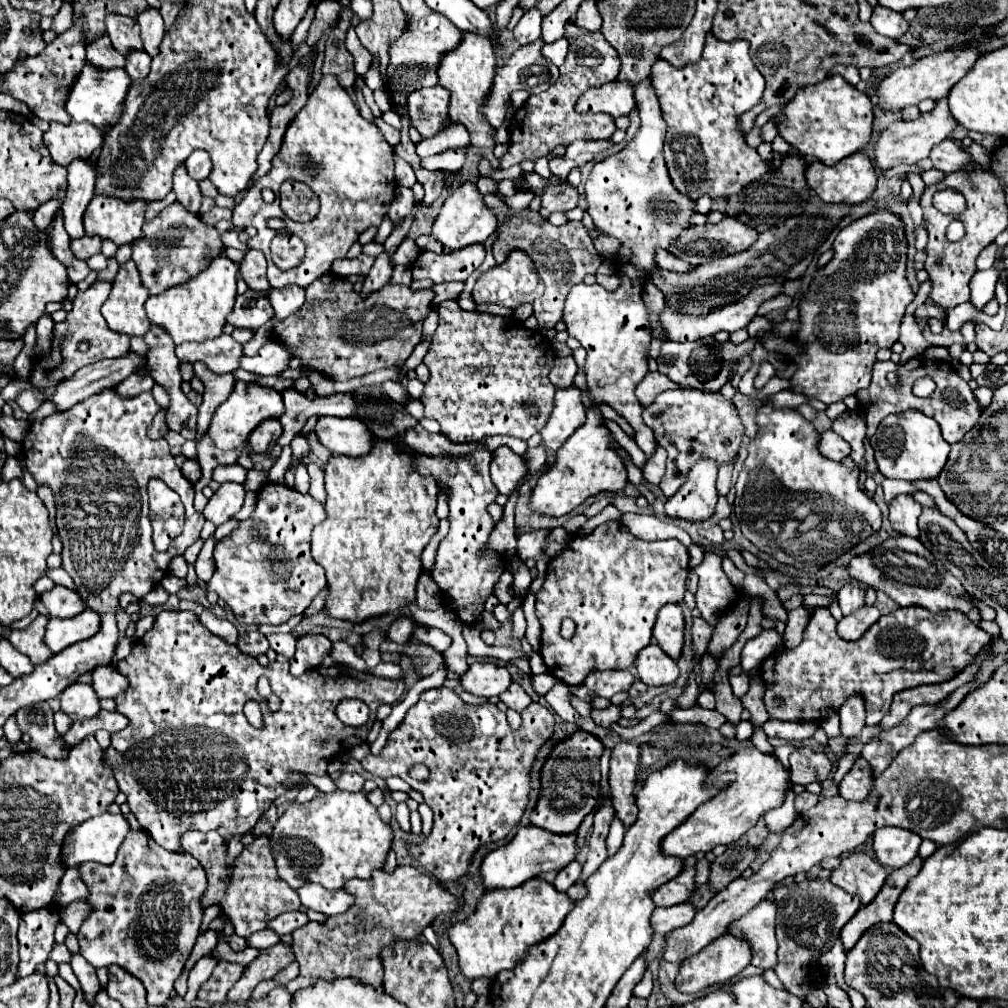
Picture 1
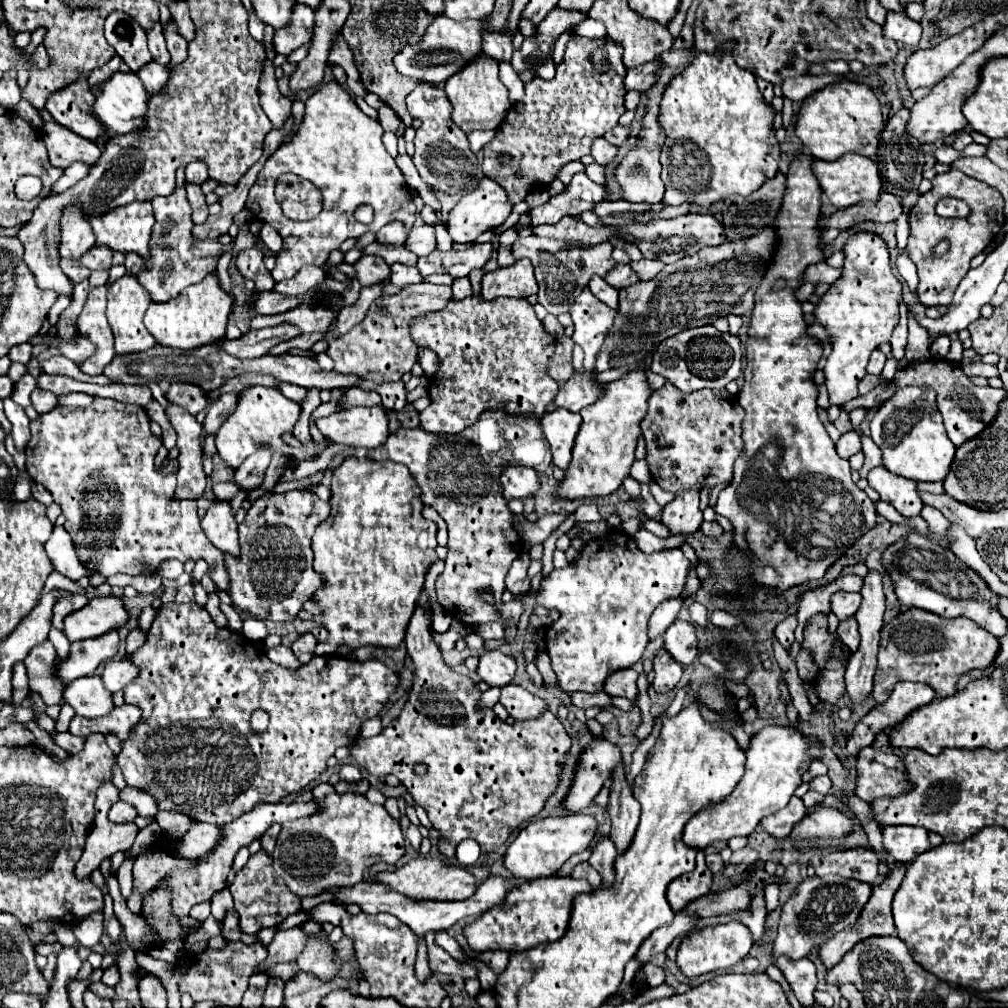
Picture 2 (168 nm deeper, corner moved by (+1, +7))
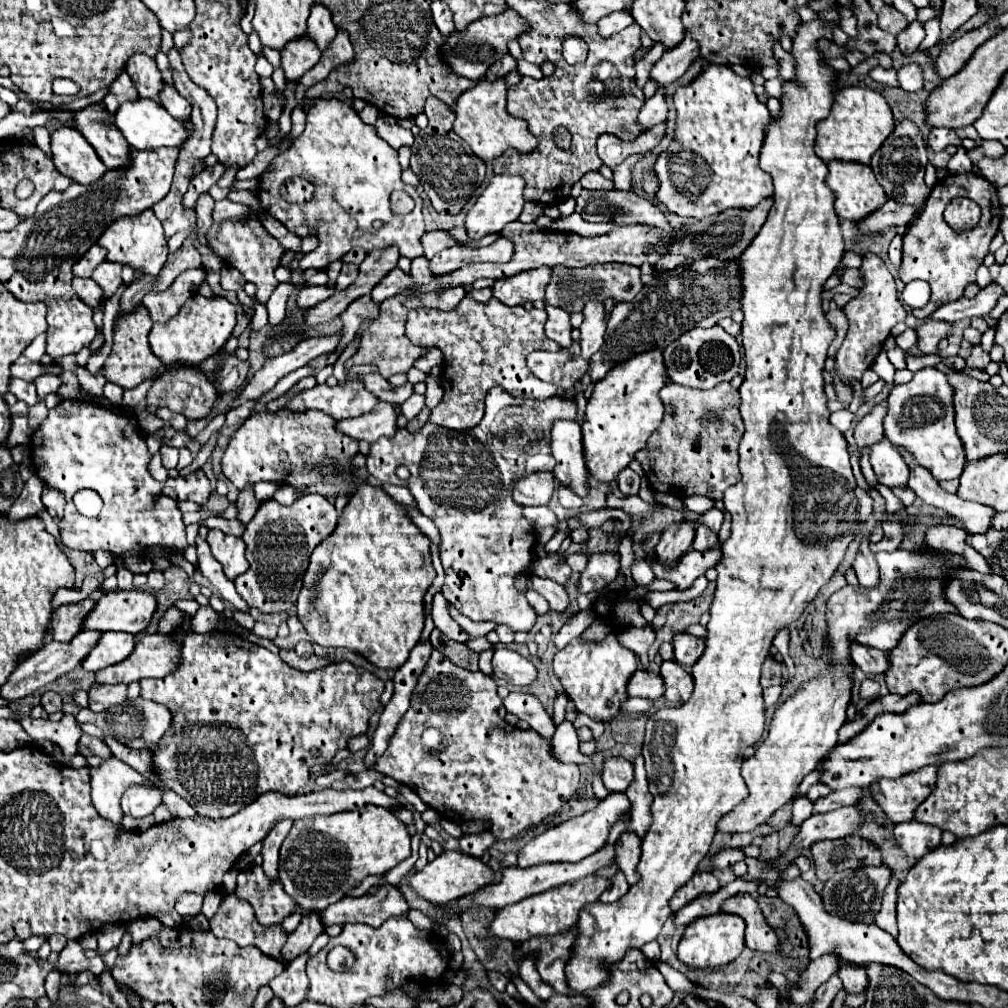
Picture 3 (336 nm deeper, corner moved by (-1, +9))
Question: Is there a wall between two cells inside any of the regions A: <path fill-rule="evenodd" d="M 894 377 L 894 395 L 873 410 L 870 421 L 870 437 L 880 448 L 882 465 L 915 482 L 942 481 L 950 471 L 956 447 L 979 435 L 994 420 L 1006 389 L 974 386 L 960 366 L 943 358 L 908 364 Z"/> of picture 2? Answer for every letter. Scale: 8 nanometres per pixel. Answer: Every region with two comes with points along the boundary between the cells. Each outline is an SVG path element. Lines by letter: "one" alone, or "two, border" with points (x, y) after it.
A: two, border (895, 392), (906, 385), (930, 387), (935, 393), (934, 402), (945, 433), (956, 446)

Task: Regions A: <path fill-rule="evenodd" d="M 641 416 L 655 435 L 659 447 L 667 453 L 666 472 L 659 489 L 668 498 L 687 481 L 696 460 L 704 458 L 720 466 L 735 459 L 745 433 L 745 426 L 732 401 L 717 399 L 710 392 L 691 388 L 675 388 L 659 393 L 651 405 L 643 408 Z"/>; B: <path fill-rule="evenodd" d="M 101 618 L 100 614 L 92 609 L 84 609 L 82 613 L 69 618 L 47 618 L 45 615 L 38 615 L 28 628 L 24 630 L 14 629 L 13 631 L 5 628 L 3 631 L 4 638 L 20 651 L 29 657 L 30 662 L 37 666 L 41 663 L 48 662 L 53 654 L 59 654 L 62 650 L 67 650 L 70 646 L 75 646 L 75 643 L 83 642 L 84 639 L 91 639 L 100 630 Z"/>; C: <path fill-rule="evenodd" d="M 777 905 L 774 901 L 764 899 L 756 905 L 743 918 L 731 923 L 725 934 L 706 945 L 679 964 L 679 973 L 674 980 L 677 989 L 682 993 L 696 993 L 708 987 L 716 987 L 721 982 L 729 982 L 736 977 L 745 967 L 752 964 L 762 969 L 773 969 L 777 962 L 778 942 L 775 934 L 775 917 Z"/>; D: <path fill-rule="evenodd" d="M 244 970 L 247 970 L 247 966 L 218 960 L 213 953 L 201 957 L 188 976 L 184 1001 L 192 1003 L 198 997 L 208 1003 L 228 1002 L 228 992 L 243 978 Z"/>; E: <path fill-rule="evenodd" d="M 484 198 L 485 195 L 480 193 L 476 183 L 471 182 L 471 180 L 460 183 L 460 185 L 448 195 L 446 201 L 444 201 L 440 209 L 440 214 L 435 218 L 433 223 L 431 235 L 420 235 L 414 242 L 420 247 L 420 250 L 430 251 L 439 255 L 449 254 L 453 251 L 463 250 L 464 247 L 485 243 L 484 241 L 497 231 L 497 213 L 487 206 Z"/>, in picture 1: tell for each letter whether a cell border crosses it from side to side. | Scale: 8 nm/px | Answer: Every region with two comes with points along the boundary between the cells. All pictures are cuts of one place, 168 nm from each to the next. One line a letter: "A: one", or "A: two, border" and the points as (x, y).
A: one
B: two, border (49, 618), (45, 628), (44, 640), (47, 647), (53, 653)
C: two, border (725, 933), (741, 936), (748, 943), (752, 958), (750, 960), (751, 963)
D: two, border (219, 960), (208, 978), (197, 989), (197, 996)
E: two, border (431, 233), (442, 243), (452, 251)

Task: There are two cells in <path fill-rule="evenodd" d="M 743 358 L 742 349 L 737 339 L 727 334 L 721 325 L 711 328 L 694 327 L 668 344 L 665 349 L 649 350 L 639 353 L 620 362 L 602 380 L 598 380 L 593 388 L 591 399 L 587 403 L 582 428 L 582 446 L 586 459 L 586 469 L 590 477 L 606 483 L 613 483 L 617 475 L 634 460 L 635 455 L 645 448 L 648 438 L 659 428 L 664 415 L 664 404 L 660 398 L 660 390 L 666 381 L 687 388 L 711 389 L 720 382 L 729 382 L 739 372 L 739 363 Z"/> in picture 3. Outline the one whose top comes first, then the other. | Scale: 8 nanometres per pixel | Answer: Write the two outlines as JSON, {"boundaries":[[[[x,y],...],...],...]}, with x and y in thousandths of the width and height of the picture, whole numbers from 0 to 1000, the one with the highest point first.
{"boundaries":[[[[715,322],[705,325],[688,324],[680,331],[672,335],[668,340],[663,341],[657,346],[661,371],[669,381],[682,385],[705,386],[714,379],[723,379],[733,369],[733,360],[737,355],[736,346],[731,336],[721,331]]],[[[657,346],[634,350],[615,359],[588,385],[582,400],[577,425],[577,442],[581,465],[585,473],[608,479],[612,471],[640,444],[643,435],[654,425],[659,412],[659,401],[655,387],[665,378],[661,371]]]]}

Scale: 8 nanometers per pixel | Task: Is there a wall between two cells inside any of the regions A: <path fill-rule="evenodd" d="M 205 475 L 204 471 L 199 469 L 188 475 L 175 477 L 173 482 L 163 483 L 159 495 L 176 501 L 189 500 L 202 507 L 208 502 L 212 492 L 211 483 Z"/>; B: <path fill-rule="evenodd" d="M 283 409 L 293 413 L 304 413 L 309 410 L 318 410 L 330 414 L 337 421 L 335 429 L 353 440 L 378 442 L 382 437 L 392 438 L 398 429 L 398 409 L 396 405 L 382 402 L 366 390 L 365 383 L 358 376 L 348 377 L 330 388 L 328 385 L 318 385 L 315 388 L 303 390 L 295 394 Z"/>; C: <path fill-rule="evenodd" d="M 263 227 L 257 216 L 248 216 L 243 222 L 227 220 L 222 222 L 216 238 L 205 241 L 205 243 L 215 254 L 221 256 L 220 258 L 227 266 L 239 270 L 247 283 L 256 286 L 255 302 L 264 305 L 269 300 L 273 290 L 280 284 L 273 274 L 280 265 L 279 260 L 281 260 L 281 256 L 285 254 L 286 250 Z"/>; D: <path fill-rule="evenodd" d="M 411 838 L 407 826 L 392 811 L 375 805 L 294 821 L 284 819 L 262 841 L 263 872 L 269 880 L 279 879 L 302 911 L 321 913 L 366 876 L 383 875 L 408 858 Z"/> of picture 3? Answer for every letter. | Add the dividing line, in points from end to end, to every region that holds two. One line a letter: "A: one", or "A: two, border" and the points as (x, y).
A: one
B: two, border (380, 401), (366, 413), (338, 421)
C: one
D: two, border (294, 821), (280, 845), (277, 862), (278, 878)

